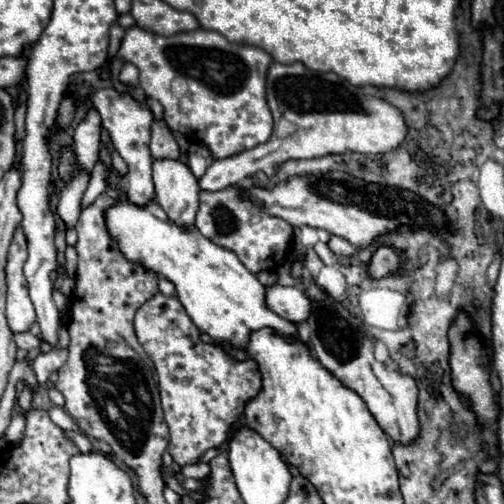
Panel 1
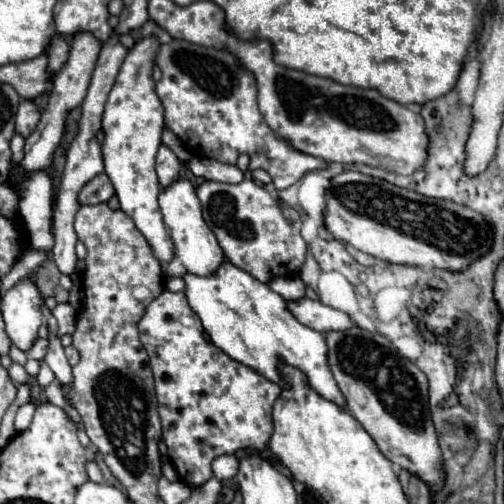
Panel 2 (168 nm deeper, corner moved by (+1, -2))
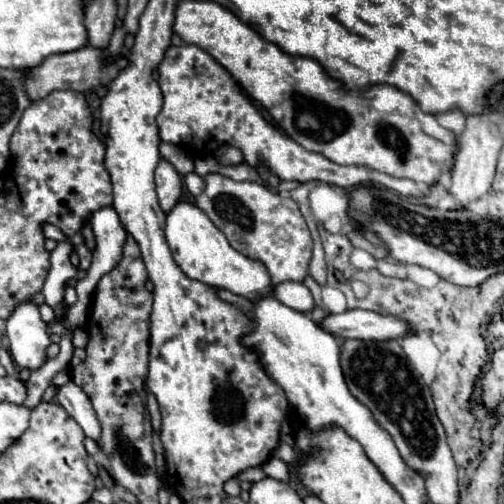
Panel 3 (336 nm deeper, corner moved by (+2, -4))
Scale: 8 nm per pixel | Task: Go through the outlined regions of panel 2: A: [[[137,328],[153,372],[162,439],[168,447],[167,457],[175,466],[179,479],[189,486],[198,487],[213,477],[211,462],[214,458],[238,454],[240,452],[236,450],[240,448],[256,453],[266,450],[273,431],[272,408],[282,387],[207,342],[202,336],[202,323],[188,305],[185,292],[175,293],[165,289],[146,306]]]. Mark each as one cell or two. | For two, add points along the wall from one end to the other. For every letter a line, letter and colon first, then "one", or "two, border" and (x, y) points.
A: one

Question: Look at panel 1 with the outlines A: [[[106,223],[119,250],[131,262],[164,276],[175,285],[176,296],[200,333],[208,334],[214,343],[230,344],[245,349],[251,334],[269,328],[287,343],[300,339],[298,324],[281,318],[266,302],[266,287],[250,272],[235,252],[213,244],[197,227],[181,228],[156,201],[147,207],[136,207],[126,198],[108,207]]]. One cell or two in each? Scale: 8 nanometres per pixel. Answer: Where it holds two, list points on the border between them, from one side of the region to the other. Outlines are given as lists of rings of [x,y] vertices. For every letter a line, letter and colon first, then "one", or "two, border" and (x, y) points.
A: one

